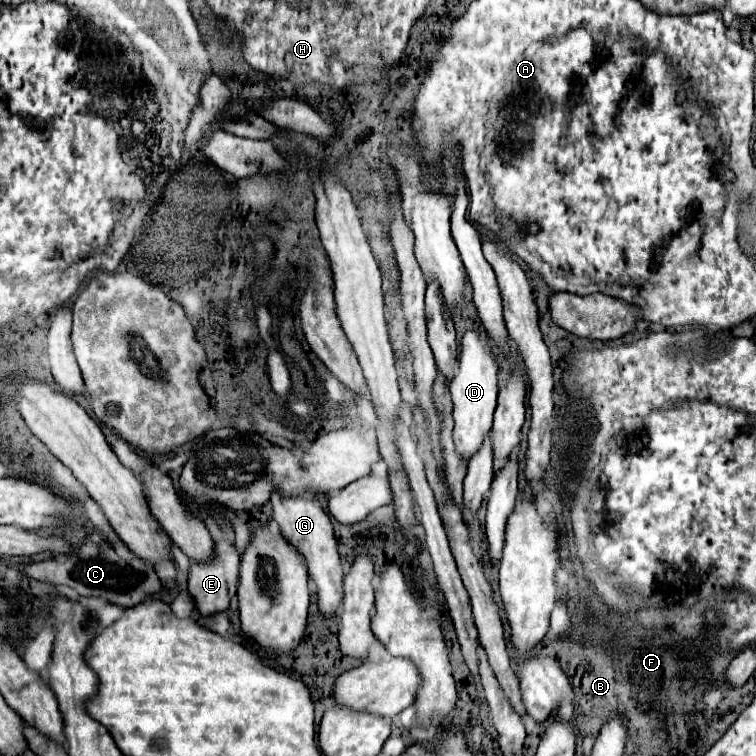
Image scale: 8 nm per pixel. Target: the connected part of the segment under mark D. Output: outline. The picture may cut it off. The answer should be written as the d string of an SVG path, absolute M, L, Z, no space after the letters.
M481 326L465 332L461 340L461 358L459 358L459 370L455 378L451 380L451 398L453 398L453 442L457 452L465 456L465 462L469 462L469 456L481 448L487 432L493 424L493 412L497 406L497 356L487 340L487 334Z

